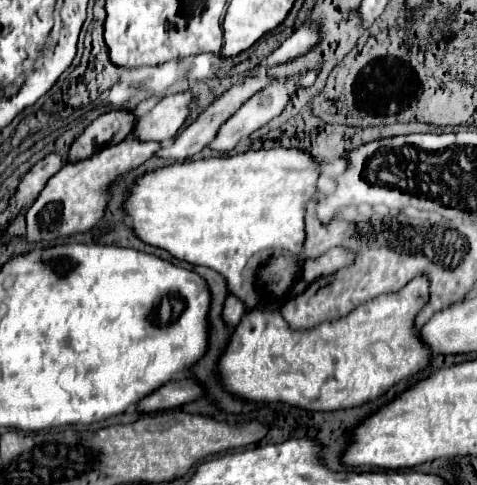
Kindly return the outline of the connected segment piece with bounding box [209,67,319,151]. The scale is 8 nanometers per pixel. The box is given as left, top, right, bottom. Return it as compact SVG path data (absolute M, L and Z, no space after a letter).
M319 67L307 69L305 73L299 73L299 75L293 75L293 77L287 77L287 79L273 81L269 87L265 87L265 89L259 91L259 93L255 93L247 103L243 103L241 109L239 109L227 123L221 125L221 129L219 129L217 137L215 137L215 141L213 141L209 147L211 147L211 149L217 149L217 151L229 151L229 149L233 149L241 137L251 135L253 131L257 131L259 127L263 127L265 123L269 123L273 117L281 115L281 111L285 109L285 105L289 103L289 99L293 97L293 93L299 91L299 89L311 87L311 85L315 83L317 75L319 75Z

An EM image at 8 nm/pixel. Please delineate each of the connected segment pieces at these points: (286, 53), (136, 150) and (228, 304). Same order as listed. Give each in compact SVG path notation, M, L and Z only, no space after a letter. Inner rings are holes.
M307 21L305 25L301 25L279 49L273 51L269 65L275 63L283 63L287 59L293 59L305 51L309 51L309 47L313 47L319 41L319 27L313 25L311 21Z
M127 137L121 143L103 147L91 159L79 159L75 163L65 163L65 167L47 181L45 189L39 193L35 203L27 211L27 241L55 241L57 237L69 237L81 231L89 231L103 217L109 193L107 185L121 173L131 171L151 159L161 145L157 141L139 141L137 137Z
M227 295L225 297L225 305L223 305L223 321L229 327L235 327L239 323L239 319L245 313L245 305L235 297L235 295Z

